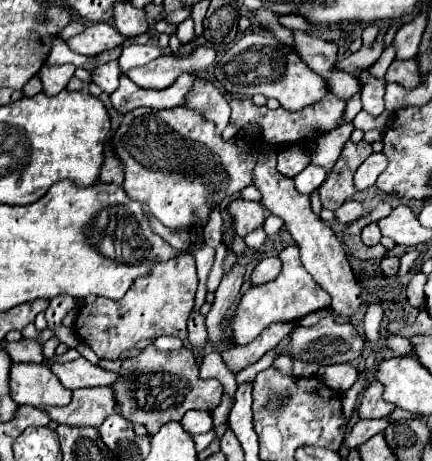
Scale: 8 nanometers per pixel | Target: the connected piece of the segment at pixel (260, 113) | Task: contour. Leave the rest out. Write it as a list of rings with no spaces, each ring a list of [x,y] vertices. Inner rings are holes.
[[[328,88],[328,94],[324,96],[324,100],[316,102],[316,104],[310,104],[308,108],[302,108],[298,112],[288,112],[284,108],[278,108],[278,110],[270,110],[266,106],[256,106],[250,98],[236,98],[236,100],[230,100],[230,106],[232,106],[232,116],[230,116],[230,124],[242,132],[244,126],[258,126],[260,128],[260,136],[258,140],[260,142],[266,142],[266,144],[272,144],[276,148],[284,146],[284,144],[296,144],[296,140],[308,140],[308,138],[316,138],[324,132],[330,132],[334,128],[338,128],[344,120],[344,108],[346,108],[346,100],[340,100],[336,94],[332,94],[332,90]]]

